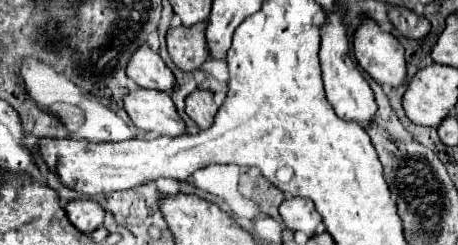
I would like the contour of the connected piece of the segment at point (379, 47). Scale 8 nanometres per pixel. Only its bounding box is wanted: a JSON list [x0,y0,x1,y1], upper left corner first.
[355,21,407,89]

